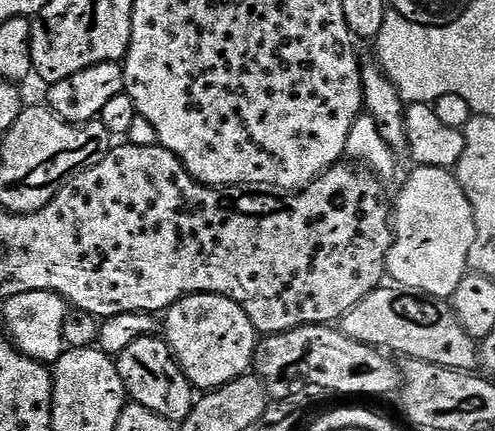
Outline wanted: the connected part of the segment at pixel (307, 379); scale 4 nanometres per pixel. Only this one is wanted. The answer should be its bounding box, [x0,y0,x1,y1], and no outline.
[256,324,404,398]

